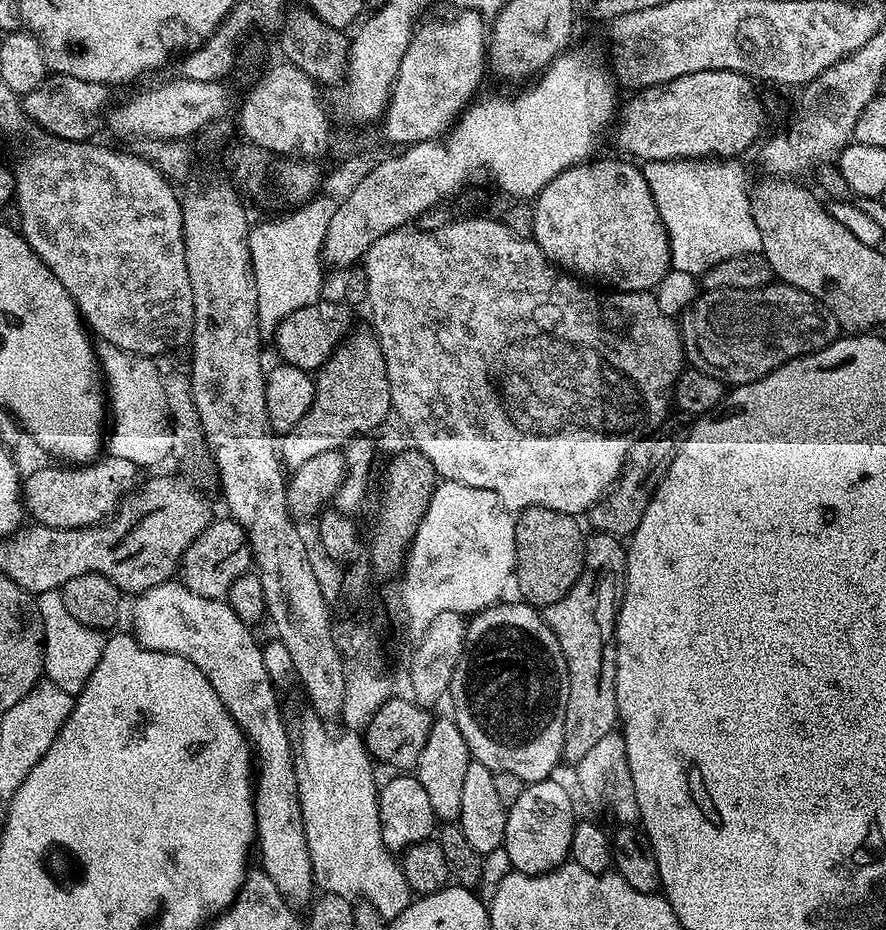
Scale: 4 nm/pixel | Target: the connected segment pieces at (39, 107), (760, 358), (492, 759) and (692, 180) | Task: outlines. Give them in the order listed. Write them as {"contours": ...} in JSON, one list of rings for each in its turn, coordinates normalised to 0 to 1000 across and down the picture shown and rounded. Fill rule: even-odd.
{"contours":[[[[67,80],[55,81],[42,92],[34,101],[26,103],[24,112],[27,116],[28,126],[36,132],[41,131],[51,143],[61,145],[70,151],[90,152],[105,149],[105,146],[116,137],[120,119],[123,115],[122,99],[123,91],[112,90],[111,88],[93,88],[93,84],[79,84]]],[[[872,303],[851,312],[795,312],[765,341],[767,366],[772,369],[772,385],[792,402],[801,402],[822,415],[845,413],[859,409],[878,394],[902,383],[937,372],[949,360],[948,347],[914,316],[884,303]]],[[[561,647],[553,654],[546,654],[536,659],[527,668],[524,677],[524,699],[527,712],[520,712],[512,720],[512,729],[508,741],[508,754],[510,753],[509,773],[514,774],[517,785],[521,785],[521,794],[526,794],[532,816],[538,822],[549,824],[554,830],[570,830],[571,832],[585,832],[593,844],[606,843],[609,839],[620,838],[628,826],[628,820],[633,820],[637,811],[637,777],[639,776],[639,751],[641,749],[641,722],[639,720],[639,708],[634,703],[634,695],[630,695],[630,686],[625,686],[625,677],[615,669],[613,661],[602,651],[595,647],[587,649],[569,649]]],[[[800,170],[733,172],[726,177],[725,184],[734,200],[738,222],[743,222],[743,230],[752,243],[758,290],[790,299],[797,290],[801,290],[801,286],[810,286],[810,282],[819,282],[819,277],[828,277],[833,273],[860,272],[860,252],[856,252],[856,243],[851,243],[847,202],[840,199],[840,181],[835,175],[831,170]]]]}

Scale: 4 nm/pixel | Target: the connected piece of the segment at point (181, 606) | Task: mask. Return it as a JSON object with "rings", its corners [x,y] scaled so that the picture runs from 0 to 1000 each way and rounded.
{"rings":[[[188,626],[174,630],[158,640],[152,642],[153,651],[149,654],[149,675],[148,683],[152,684],[153,689],[163,697],[168,697],[175,701],[186,701],[187,703],[196,703],[210,708],[214,712],[219,712],[219,716],[223,716],[223,720],[228,720],[228,725],[233,725],[233,729],[237,733],[237,738],[242,738],[242,742],[246,746],[246,751],[251,751],[251,755],[255,759],[257,767],[264,772],[264,776],[275,787],[281,801],[287,810],[287,859],[289,862],[289,901],[288,906],[293,912],[293,929],[292,932],[305,944],[305,948],[309,948],[309,953],[314,953],[316,960],[321,962],[321,967],[331,974],[347,973],[354,963],[354,949],[352,944],[350,914],[347,913],[345,892],[343,891],[341,867],[337,865],[336,838],[333,837],[333,815],[332,815],[332,796],[326,789],[325,783],[321,780],[321,770],[316,767],[316,753],[312,749],[313,737],[301,723],[299,713],[297,712],[297,696],[295,689],[289,689],[284,685],[286,676],[273,669],[273,665],[269,665],[269,660],[264,660],[264,656],[253,645],[243,645],[242,643],[228,643],[228,639],[219,639],[207,626]]]}

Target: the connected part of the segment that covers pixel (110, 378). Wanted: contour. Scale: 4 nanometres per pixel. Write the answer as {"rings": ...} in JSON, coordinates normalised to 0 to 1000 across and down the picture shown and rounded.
{"rings":[[[109,369],[107,376],[120,418],[120,434],[124,440],[121,485],[133,492],[142,492],[142,497],[151,497],[158,505],[170,499],[184,500],[193,488],[196,474],[187,420],[184,419],[183,396],[176,392],[179,390],[173,384],[138,376],[128,370]]]}

